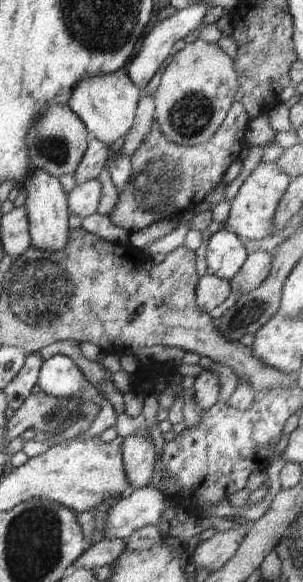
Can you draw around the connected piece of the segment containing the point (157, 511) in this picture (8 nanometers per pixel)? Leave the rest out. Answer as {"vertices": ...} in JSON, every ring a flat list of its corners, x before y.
{"vertices":[[147,486,118,499,107,510,103,539,118,538,127,541,132,532,143,526,158,526,165,512,167,498,157,488]]}

